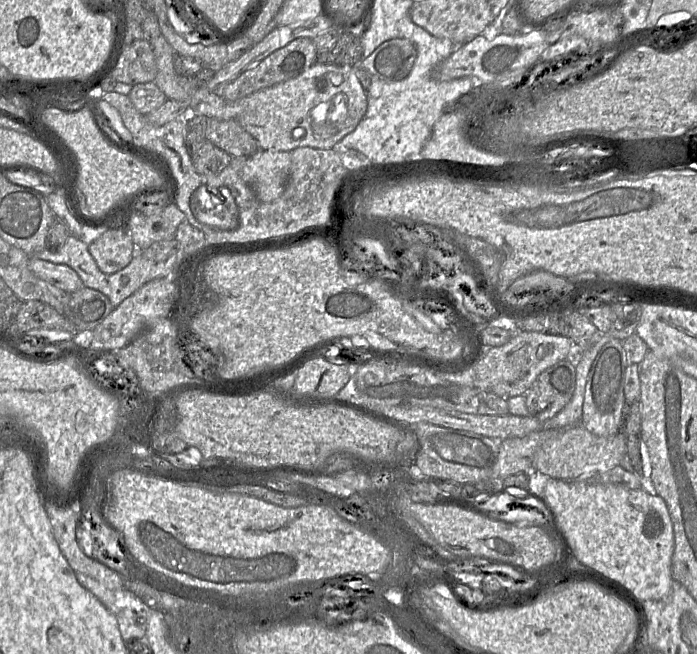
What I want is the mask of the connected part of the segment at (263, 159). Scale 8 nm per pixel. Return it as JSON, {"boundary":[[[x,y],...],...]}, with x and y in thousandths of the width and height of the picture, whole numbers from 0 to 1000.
{"boundary":[[[372,228],[367,234],[352,243],[346,258],[346,272],[360,284],[374,309],[387,310],[402,303],[407,295],[416,257],[416,232]]]}

